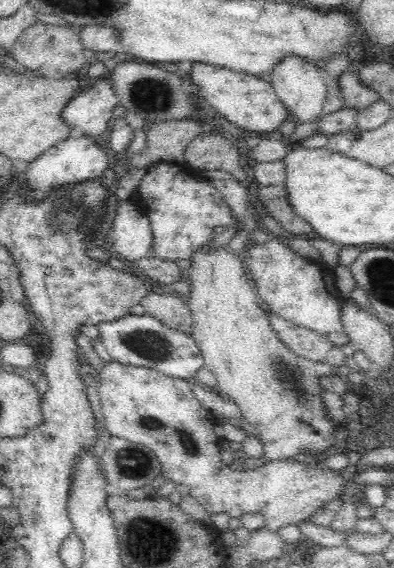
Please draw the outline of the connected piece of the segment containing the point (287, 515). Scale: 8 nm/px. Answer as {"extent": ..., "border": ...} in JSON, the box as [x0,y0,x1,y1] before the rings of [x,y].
{"extent":[97,360,345,532],"border":[[[114,360],[104,363],[98,376],[97,393],[109,433],[153,450],[160,459],[165,480],[186,484],[190,488],[189,494],[209,513],[228,512],[231,517],[241,517],[246,512],[259,512],[263,514],[264,526],[277,532],[283,526],[308,521],[342,490],[345,480],[339,473],[294,458],[274,459],[245,470],[234,470],[224,465],[220,459],[219,439],[213,431],[218,419],[194,398],[187,379],[175,379],[156,369],[125,365]]]}

